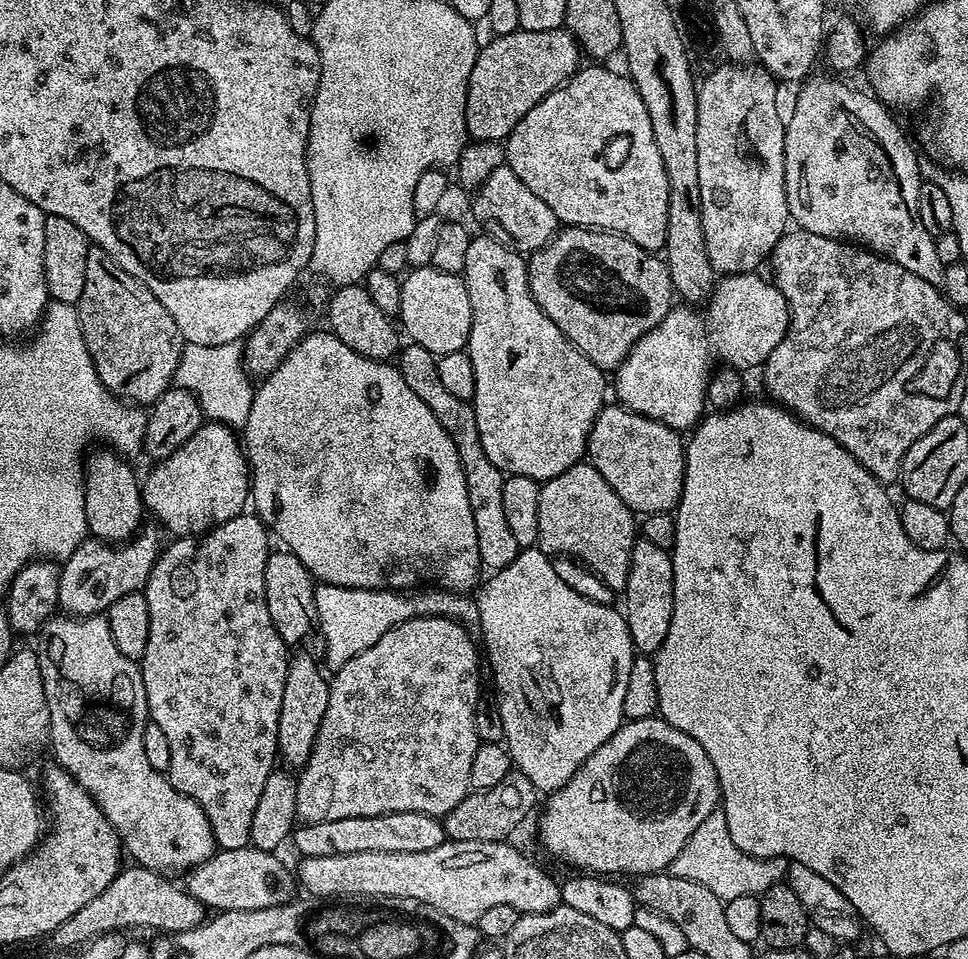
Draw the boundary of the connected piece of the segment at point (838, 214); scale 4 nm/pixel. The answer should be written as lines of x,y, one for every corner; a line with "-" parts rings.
809,75
799,85
800,93
784,130
784,185
789,217
795,223
797,220
805,232
851,242
939,286
945,264
938,259
936,237
929,234
926,226
922,226
922,218
918,218
920,164
907,138
900,133
892,117
895,115
875,95
859,92
843,84
843,79
816,75

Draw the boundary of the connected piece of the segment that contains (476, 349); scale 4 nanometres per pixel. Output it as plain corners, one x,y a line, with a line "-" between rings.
473,235
470,250
466,250
466,266
462,273
462,279
470,294
470,306
472,307
472,325
466,351
470,362
474,362
474,398
470,403
478,418
478,434
482,442
482,450
486,450
486,458
490,458
490,462
494,466
498,466
501,472
508,476
525,476
537,482
552,480
558,474
570,470
570,466
581,463
585,459
588,450
588,435
592,424
596,420
596,415
606,404
606,399
604,400
605,373
598,366
594,366
594,362
590,362
590,358
581,354
568,341
566,334
562,334
562,330
558,330
558,326
554,326
554,322
550,322
550,318
546,318
546,314
538,306
538,302
534,302
528,281
528,265
521,253
507,248
490,235

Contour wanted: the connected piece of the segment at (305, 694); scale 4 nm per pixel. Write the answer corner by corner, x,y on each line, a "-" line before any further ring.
293,653
288,661
286,685
279,711
277,753
290,768
301,768
313,750
322,716
329,702
329,681
322,676
315,660
308,654

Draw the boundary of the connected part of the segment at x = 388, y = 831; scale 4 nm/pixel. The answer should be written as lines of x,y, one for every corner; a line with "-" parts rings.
395,812
394,814
378,814
366,818
337,818
334,822
301,823
292,829
290,844
300,851
301,857
330,858
334,854
422,854
422,850
434,850
434,846
442,846
446,842
444,825
430,814
417,812

